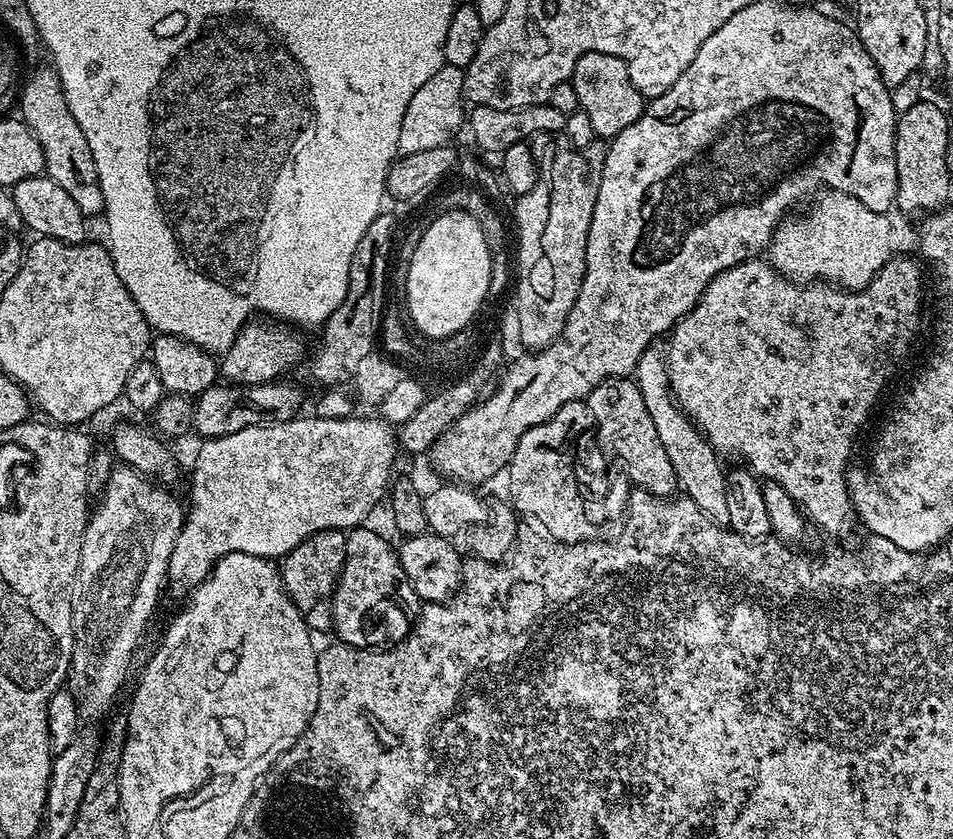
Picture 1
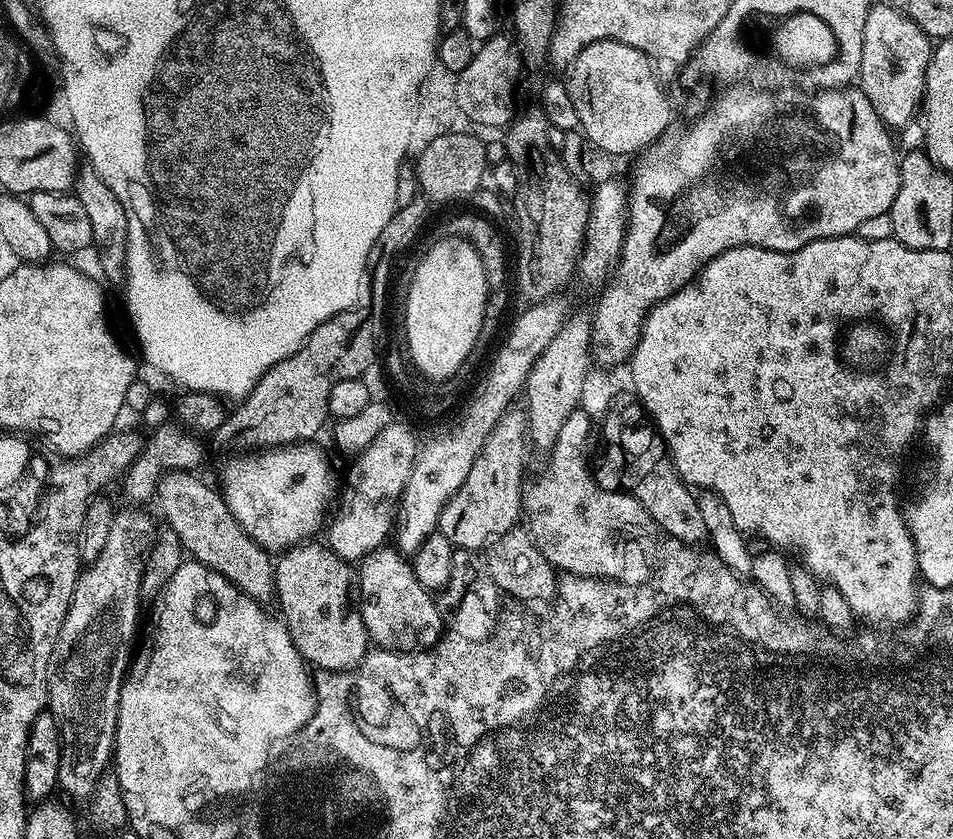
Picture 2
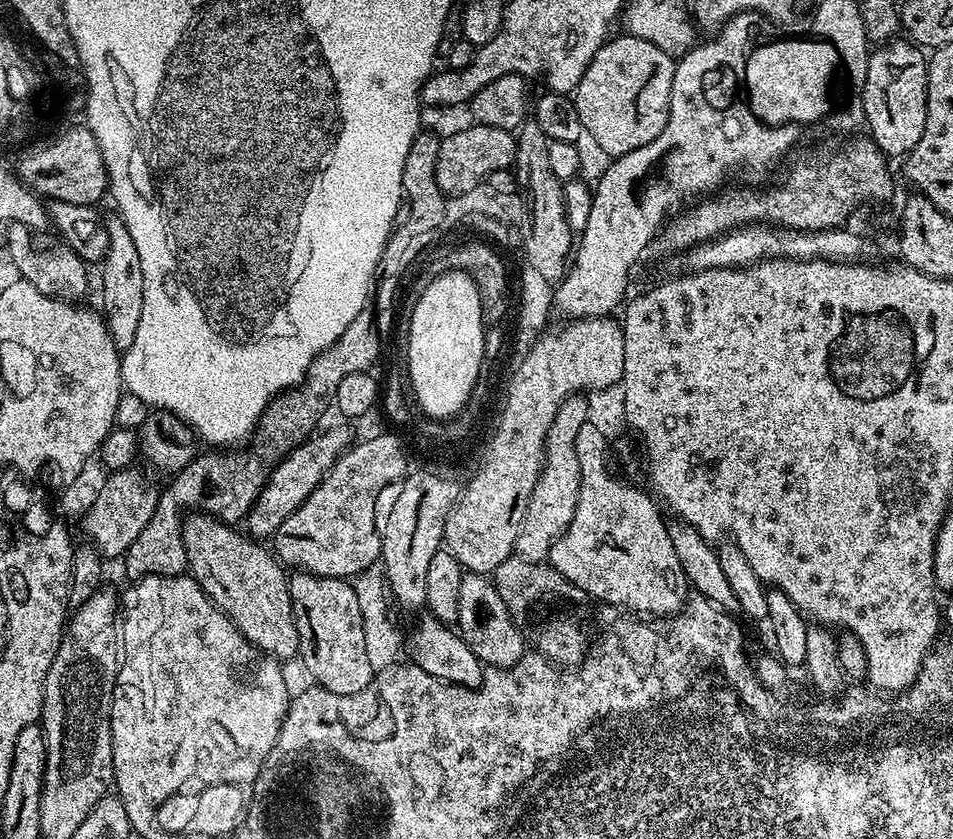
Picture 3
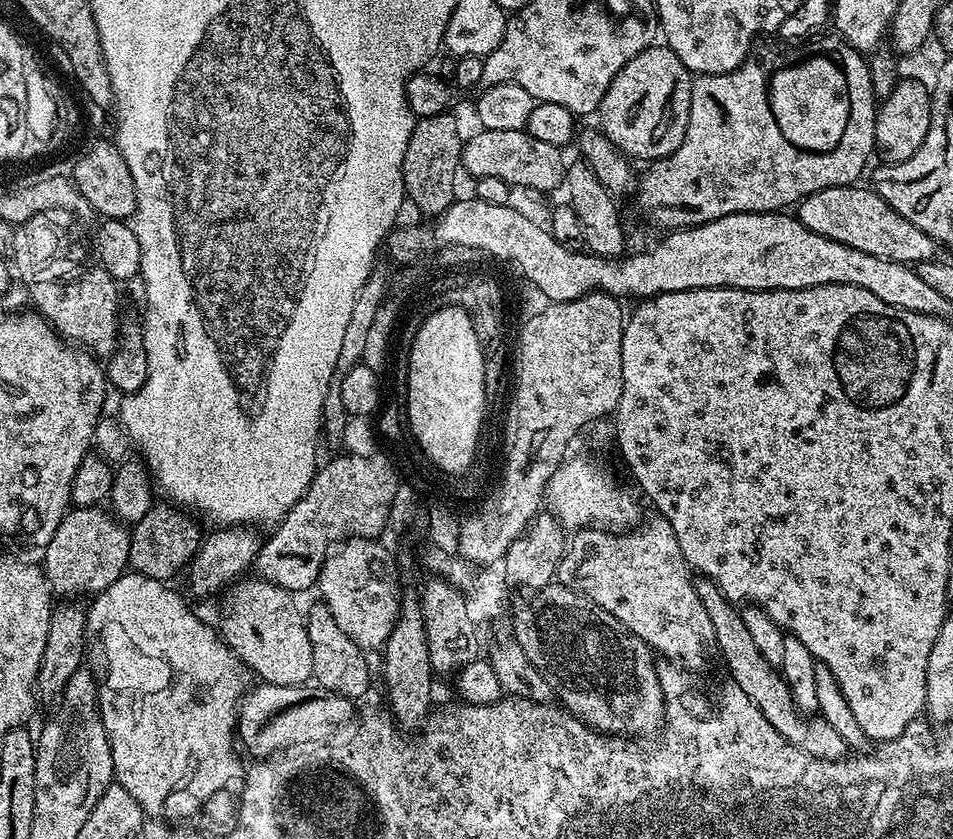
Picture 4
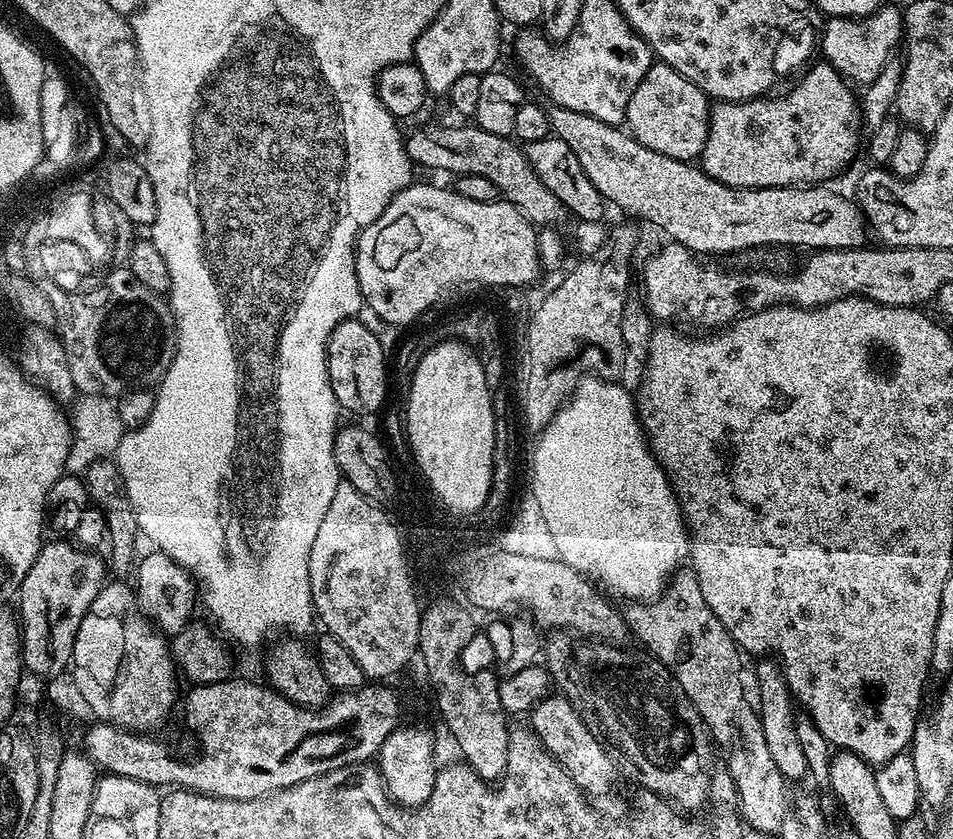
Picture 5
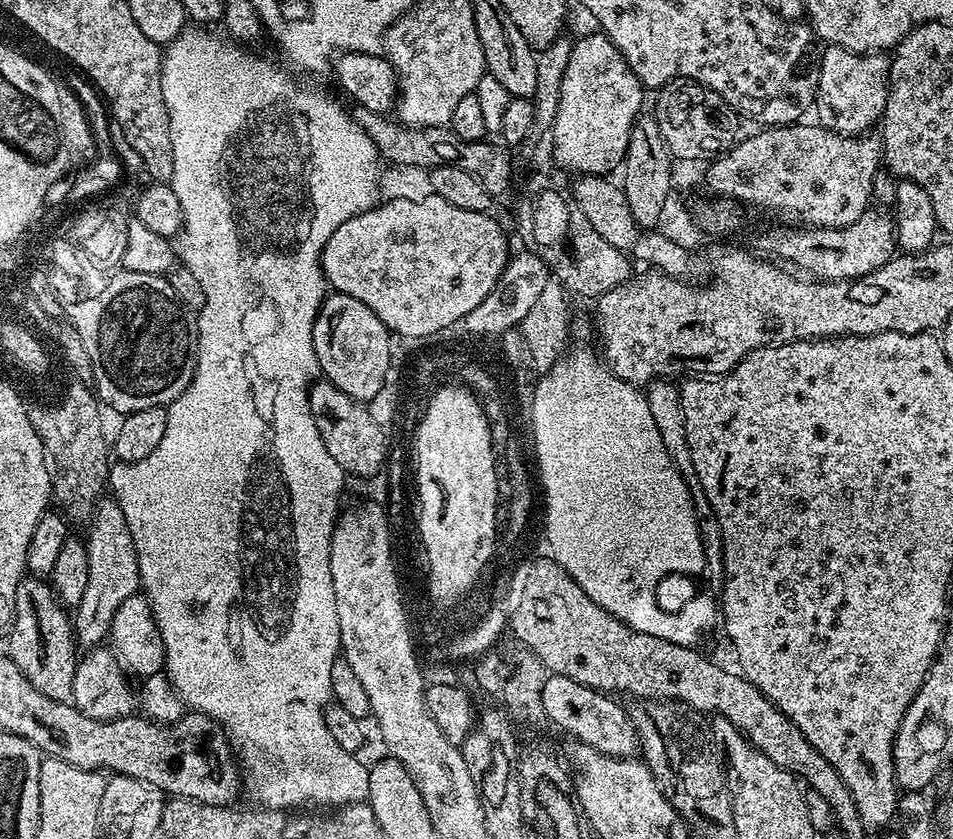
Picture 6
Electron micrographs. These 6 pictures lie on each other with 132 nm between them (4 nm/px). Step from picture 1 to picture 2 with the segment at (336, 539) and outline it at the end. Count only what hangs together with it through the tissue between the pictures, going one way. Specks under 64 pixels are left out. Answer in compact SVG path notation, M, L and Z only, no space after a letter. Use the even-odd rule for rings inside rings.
M301 542L285 551L281 560L277 559L274 564L274 596L278 601L280 599L279 615L282 617L285 626L290 630L290 638L294 642L294 646L298 650L305 662L307 662L313 669L323 670L325 672L346 672L356 667L370 651L370 641L368 632L364 629L364 623L360 618L357 605L354 603L354 568L351 563L342 558L338 558L338 554L334 554L334 550L329 548L327 543L320 542L320 544L312 544L316 542Z

